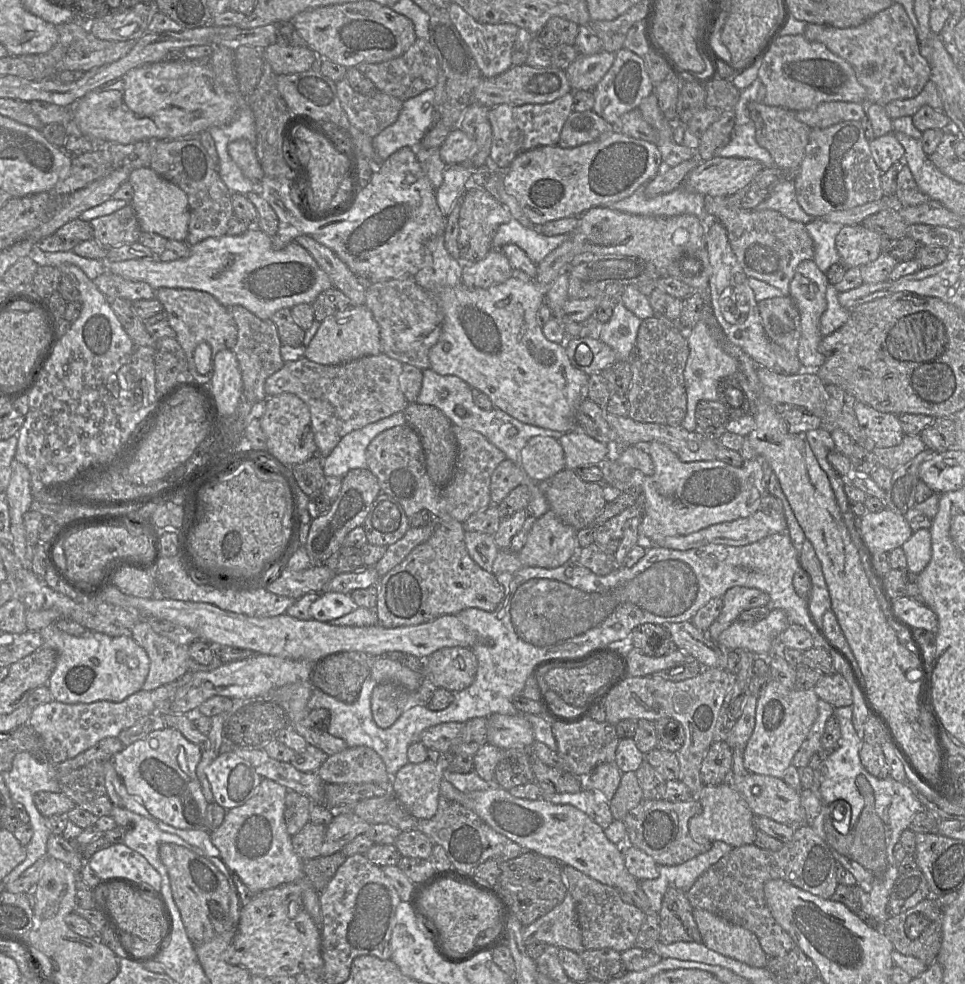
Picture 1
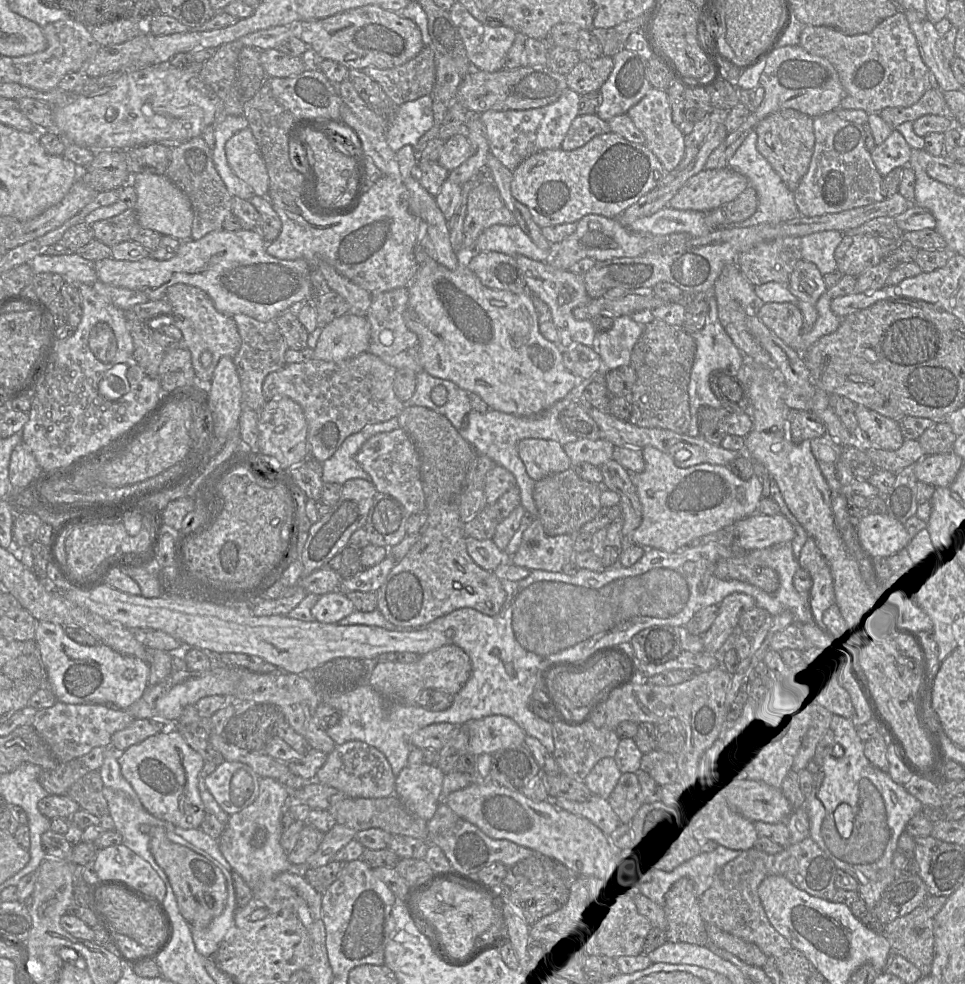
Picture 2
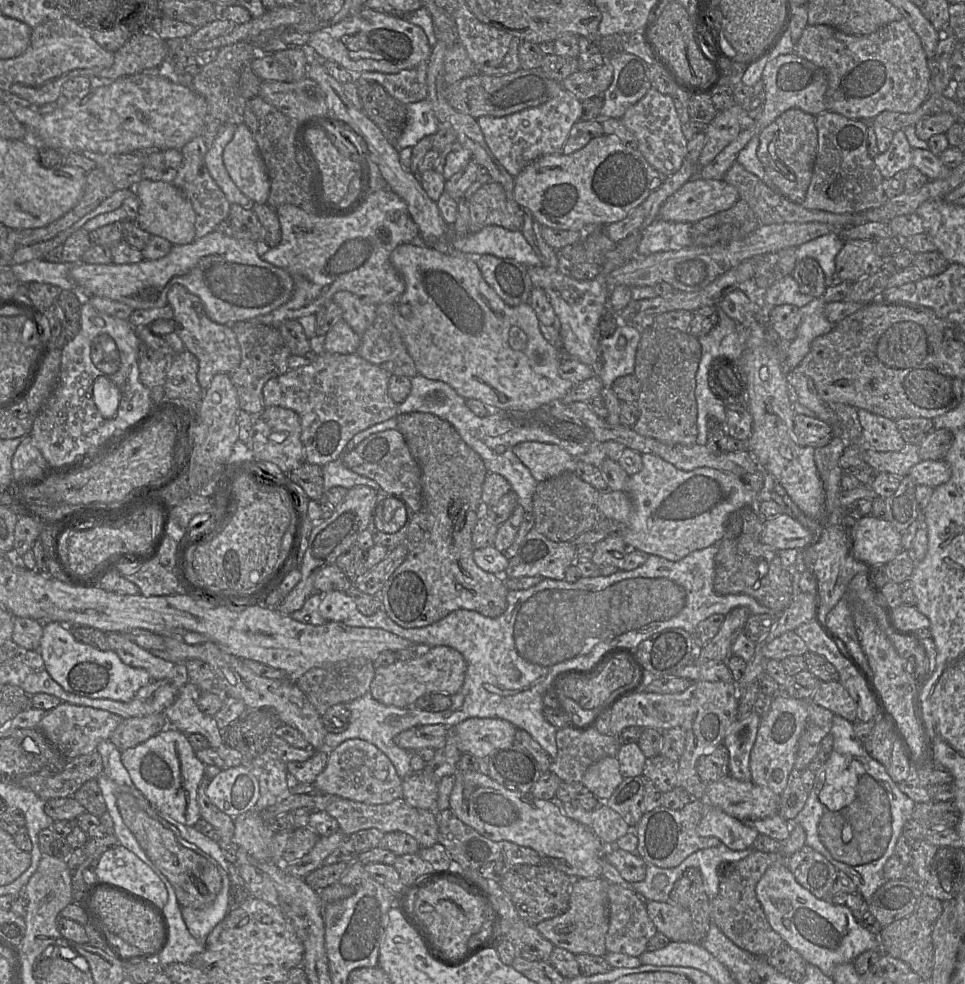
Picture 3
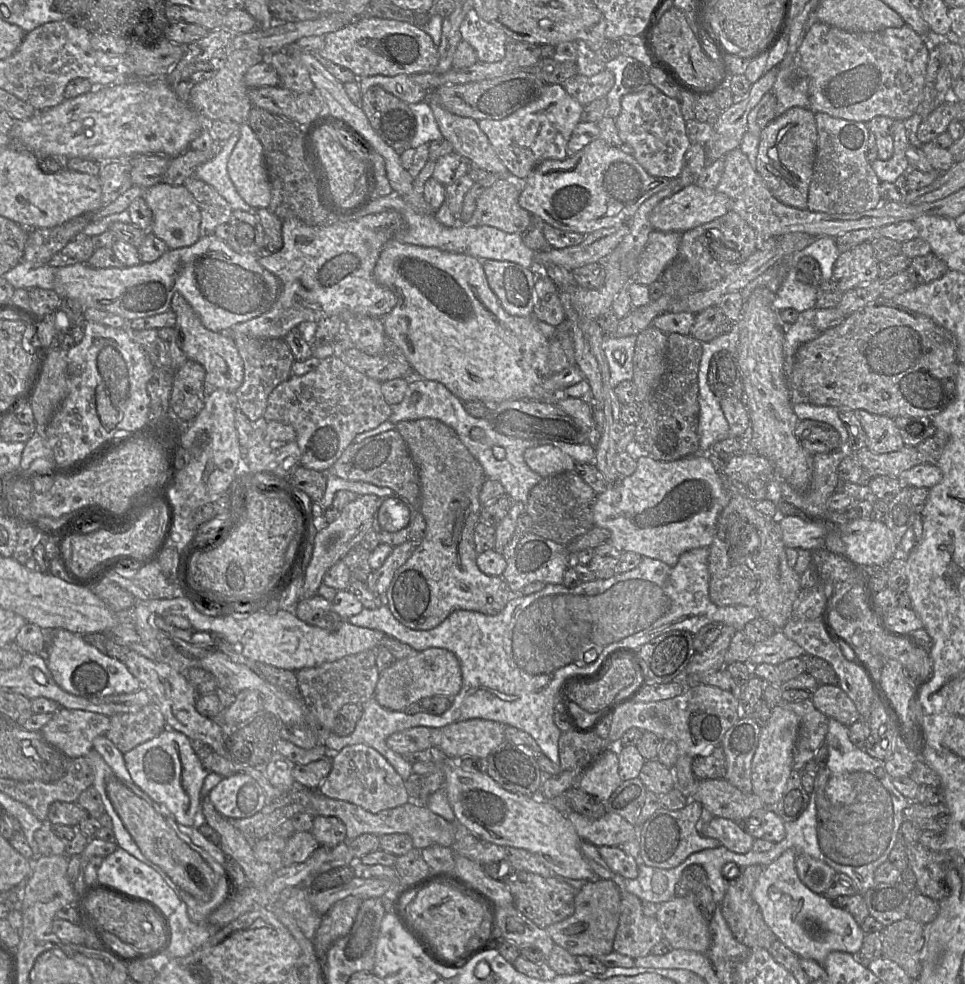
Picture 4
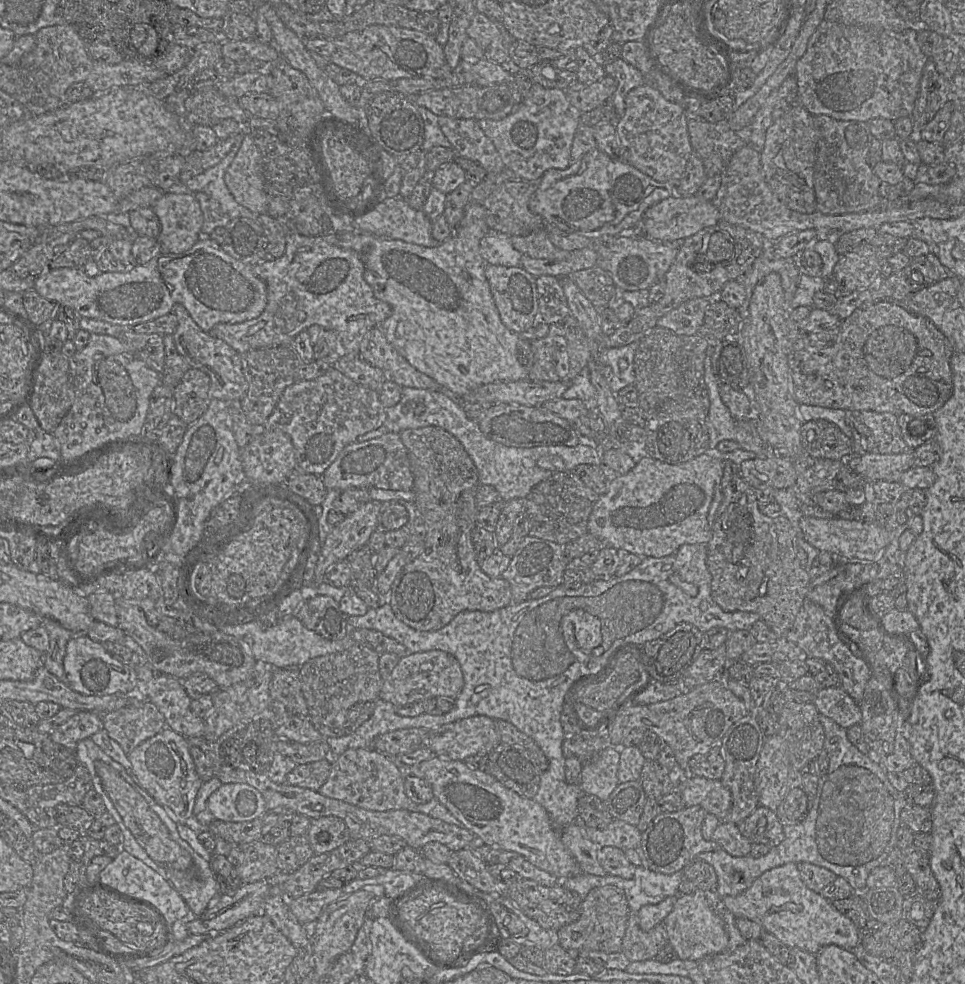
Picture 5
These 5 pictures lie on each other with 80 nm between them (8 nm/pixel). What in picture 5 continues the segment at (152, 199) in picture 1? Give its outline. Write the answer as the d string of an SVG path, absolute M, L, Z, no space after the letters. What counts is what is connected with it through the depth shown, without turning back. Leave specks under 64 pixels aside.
M163 191L161 199L153 206L160 220L158 237L163 252L183 253L202 237L203 212L191 192Z

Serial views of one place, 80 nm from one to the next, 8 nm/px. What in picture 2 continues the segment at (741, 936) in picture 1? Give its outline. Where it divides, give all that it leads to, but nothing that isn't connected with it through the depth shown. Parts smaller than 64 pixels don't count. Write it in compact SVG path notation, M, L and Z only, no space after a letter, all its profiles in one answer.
M706 923L706 931L709 943L732 953L748 965L758 968L765 965L768 957L755 944L724 932L711 923Z

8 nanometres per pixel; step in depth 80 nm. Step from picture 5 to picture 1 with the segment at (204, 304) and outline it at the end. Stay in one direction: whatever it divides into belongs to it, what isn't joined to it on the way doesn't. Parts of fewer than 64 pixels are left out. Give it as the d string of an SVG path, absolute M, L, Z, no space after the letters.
M256 226L237 236L225 234L206 238L190 246L190 254L185 258L169 262L158 258L107 262L106 271L128 280L145 282L154 290L167 287L204 291L213 295L225 307L241 305L260 319L271 319L282 308L291 309L301 303L312 304L321 292L333 287L329 276L304 247L293 241L281 250L274 250L272 237Z

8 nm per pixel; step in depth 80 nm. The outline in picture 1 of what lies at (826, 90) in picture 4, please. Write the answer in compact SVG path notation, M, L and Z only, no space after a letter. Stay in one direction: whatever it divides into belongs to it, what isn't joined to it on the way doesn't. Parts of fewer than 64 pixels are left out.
M894 2L887 9L878 12L856 27L837 28L830 25L812 25L809 23L803 35L809 41L822 43L832 53L852 66L858 82L866 89L864 105L871 103L886 105L894 100L914 98L930 80L930 65L921 55L915 28L904 7L899 3Z

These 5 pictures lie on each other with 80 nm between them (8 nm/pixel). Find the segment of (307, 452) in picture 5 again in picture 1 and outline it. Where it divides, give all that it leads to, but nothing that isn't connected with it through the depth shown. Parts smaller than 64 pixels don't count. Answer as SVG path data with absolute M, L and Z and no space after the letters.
M382 353L363 356L340 365L318 364L304 356L296 361L286 361L280 370L266 379L264 390L267 397L285 392L293 393L308 405L318 455L326 457L341 438L351 431L405 410L409 403L401 389L402 368L403 364L401 362Z

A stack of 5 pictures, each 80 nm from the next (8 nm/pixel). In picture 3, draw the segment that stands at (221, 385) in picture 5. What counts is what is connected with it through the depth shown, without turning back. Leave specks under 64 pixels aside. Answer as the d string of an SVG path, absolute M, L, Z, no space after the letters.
M173 285L167 293L167 301L173 309L175 331L185 349L198 359L197 379L203 391L208 389L216 374L232 374L241 362L241 350L232 325L212 321L205 312L202 300L183 285Z

